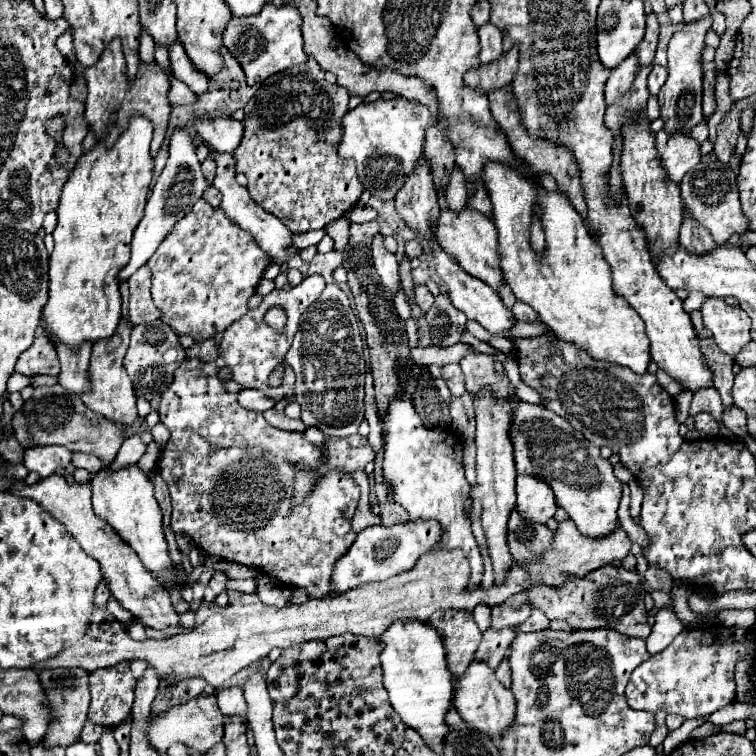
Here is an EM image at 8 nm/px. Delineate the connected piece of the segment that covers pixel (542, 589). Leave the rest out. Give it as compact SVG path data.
M604 566L594 572L590 572L584 578L566 578L562 586L546 586L546 584L530 584L526 588L528 602L532 608L540 608L550 620L562 618L566 620L572 628L614 628L626 636L632 638L648 638L650 626L648 626L648 616L644 608L644 590L640 584L638 574L632 570L624 570L622 566Z

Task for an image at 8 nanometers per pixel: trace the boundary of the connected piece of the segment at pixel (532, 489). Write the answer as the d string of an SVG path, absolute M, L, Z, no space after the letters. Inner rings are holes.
M518 476L516 478L516 494L518 494L518 514L524 520L546 524L548 518L556 512L556 500L550 486L532 476Z

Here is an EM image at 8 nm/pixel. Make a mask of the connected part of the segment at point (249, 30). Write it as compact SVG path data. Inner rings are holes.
M266 4L258 16L230 20L222 40L224 40L224 46L228 46L228 50L236 56L236 60L240 60L250 86L290 66L304 64L308 56L304 52L304 38L302 38L300 24L302 24L300 14L296 12L294 6L288 6L288 4L280 8L274 8L274 4Z

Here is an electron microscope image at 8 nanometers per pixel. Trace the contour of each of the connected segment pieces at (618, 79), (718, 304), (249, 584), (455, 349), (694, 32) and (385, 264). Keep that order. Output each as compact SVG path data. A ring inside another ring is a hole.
M636 54L634 56L628 56L620 66L616 66L612 72L610 72L610 78L606 82L606 104L610 106L614 100L622 98L630 86L632 86L632 80L638 72L638 62L636 62Z
M708 298L702 306L704 326L712 332L718 348L734 358L752 338L748 314L738 306L728 306L724 300Z
M248 578L248 580L228 580L226 590L256 592L256 582L252 578Z
M458 342L450 348L434 348L434 346L428 346L428 348L417 347L410 350L411 360L418 366L446 366L446 364L452 364L452 362L460 362L468 350L472 350L470 344L464 344L464 342Z
M698 20L692 24L684 24L668 44L668 80L658 92L660 118L664 120L664 132L668 134L690 134L694 126L704 120L702 114L702 48L704 34L710 28L710 20Z
M378 234L372 242L372 260L376 266L376 272L380 276L382 288L394 296L400 290L400 278L398 278L398 260L394 254L390 254L382 246L382 234Z

